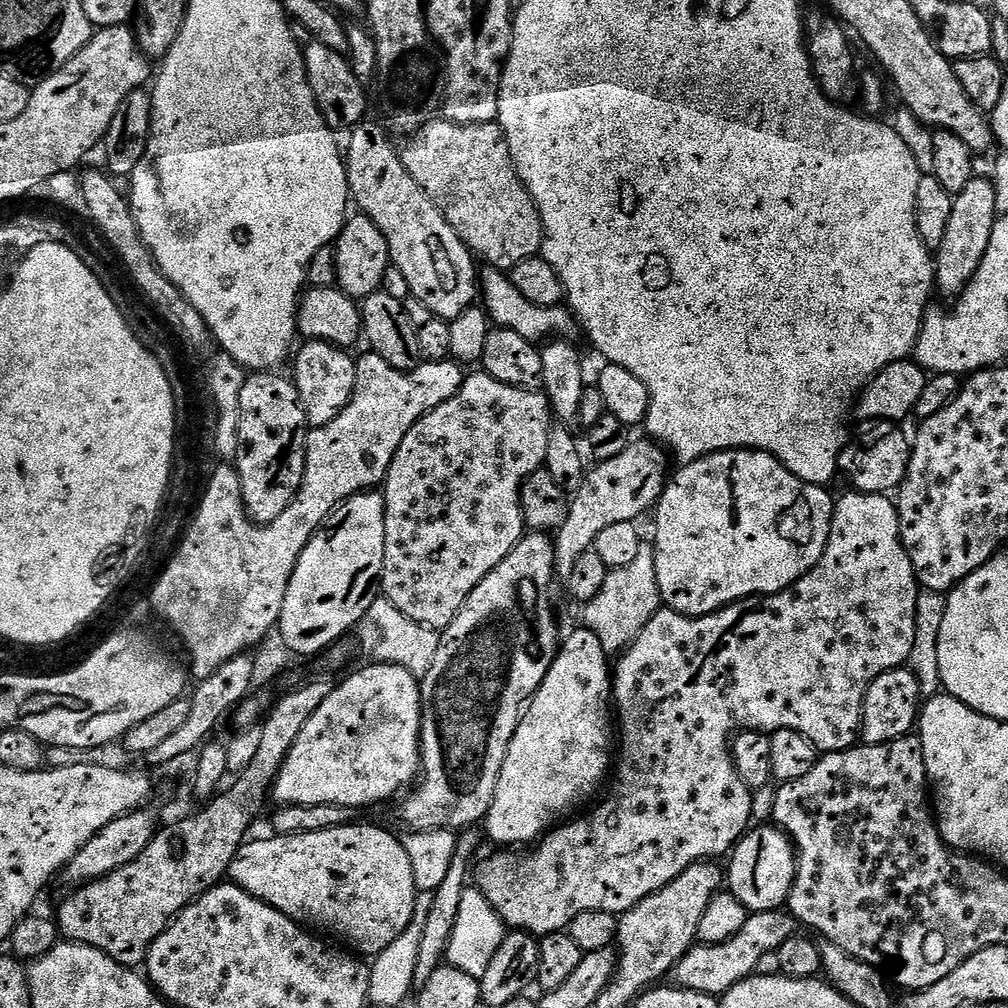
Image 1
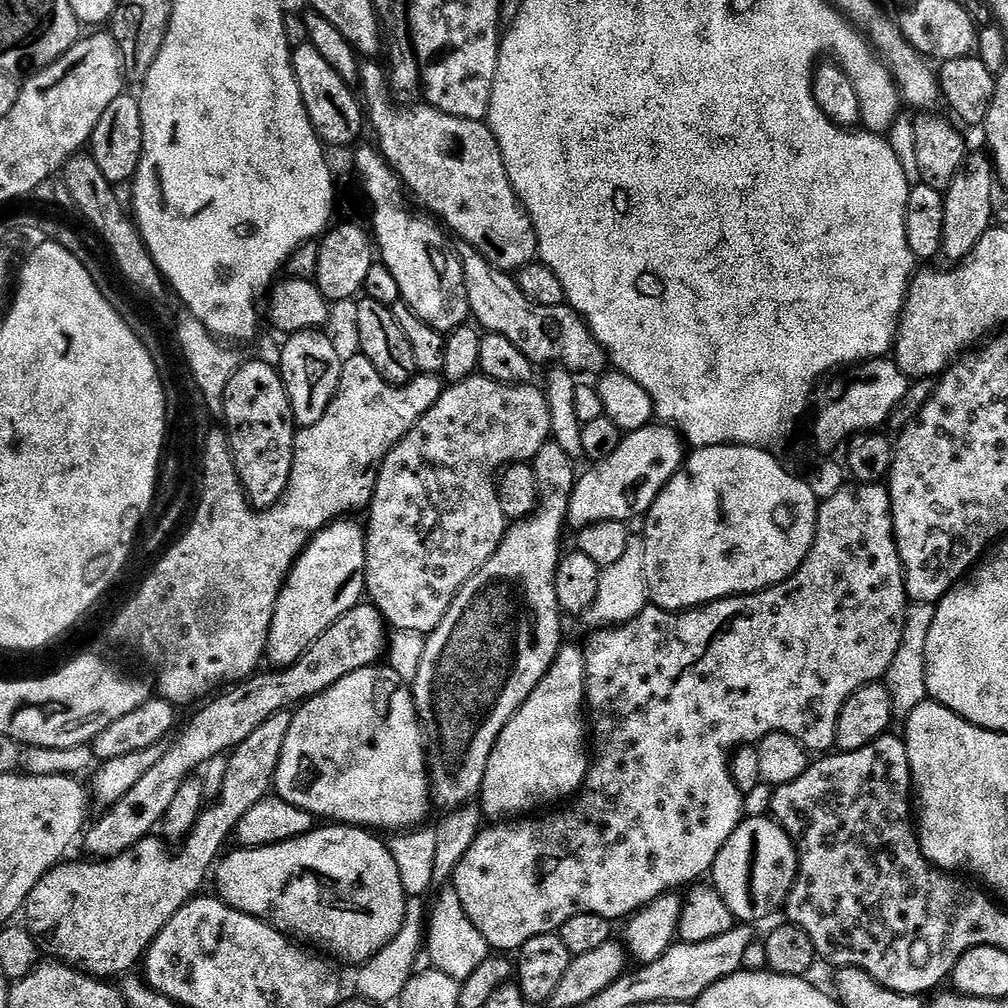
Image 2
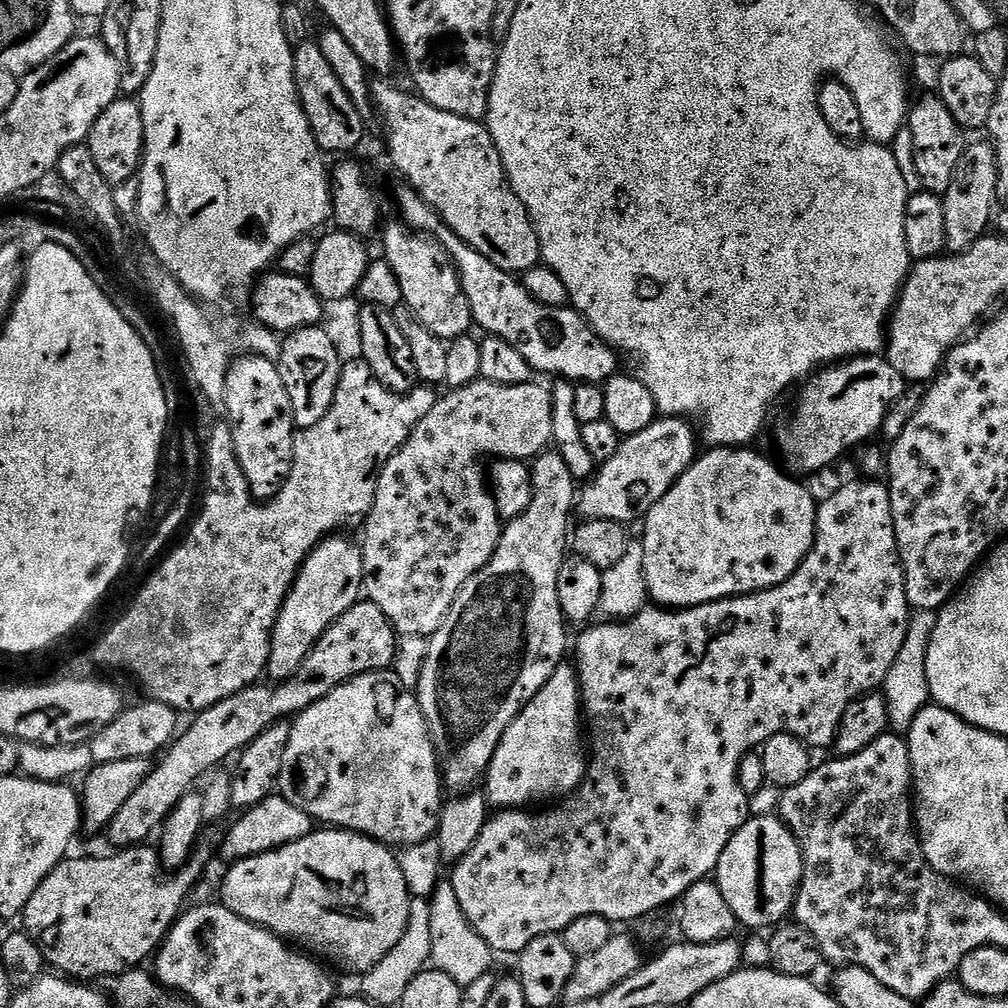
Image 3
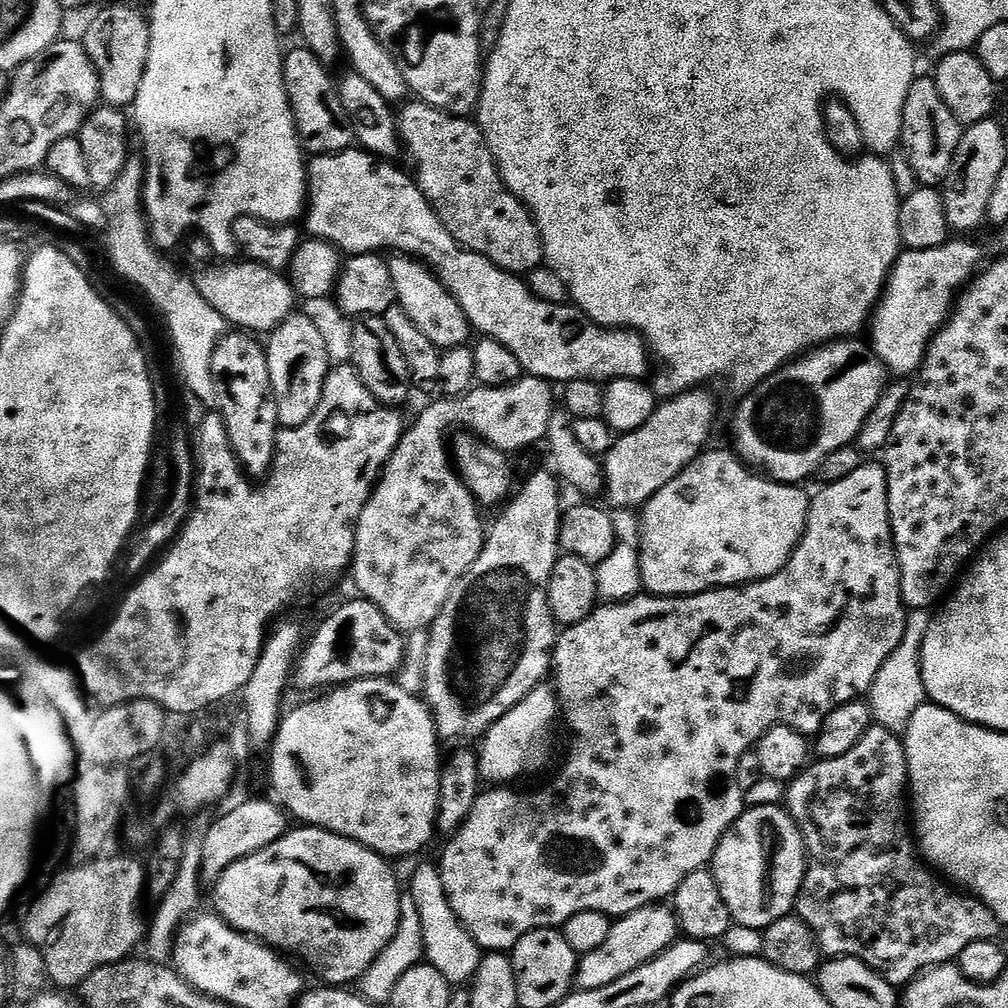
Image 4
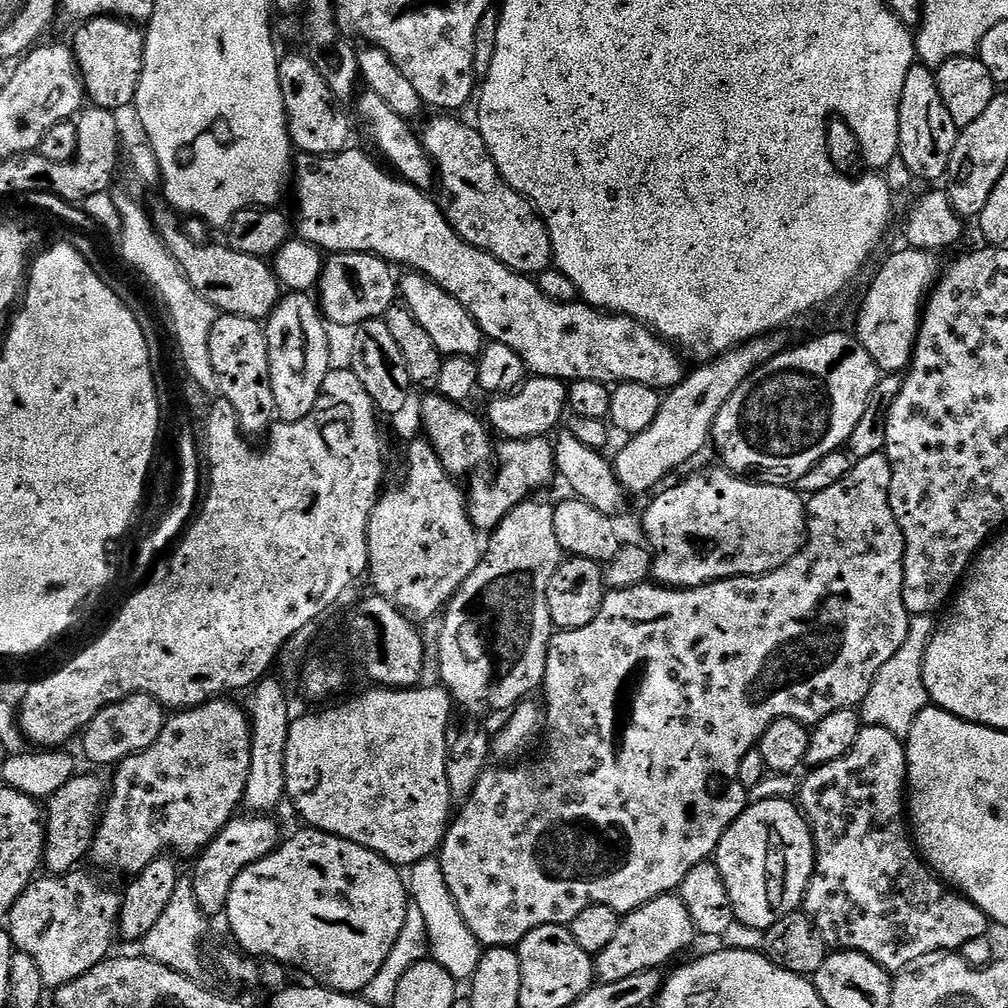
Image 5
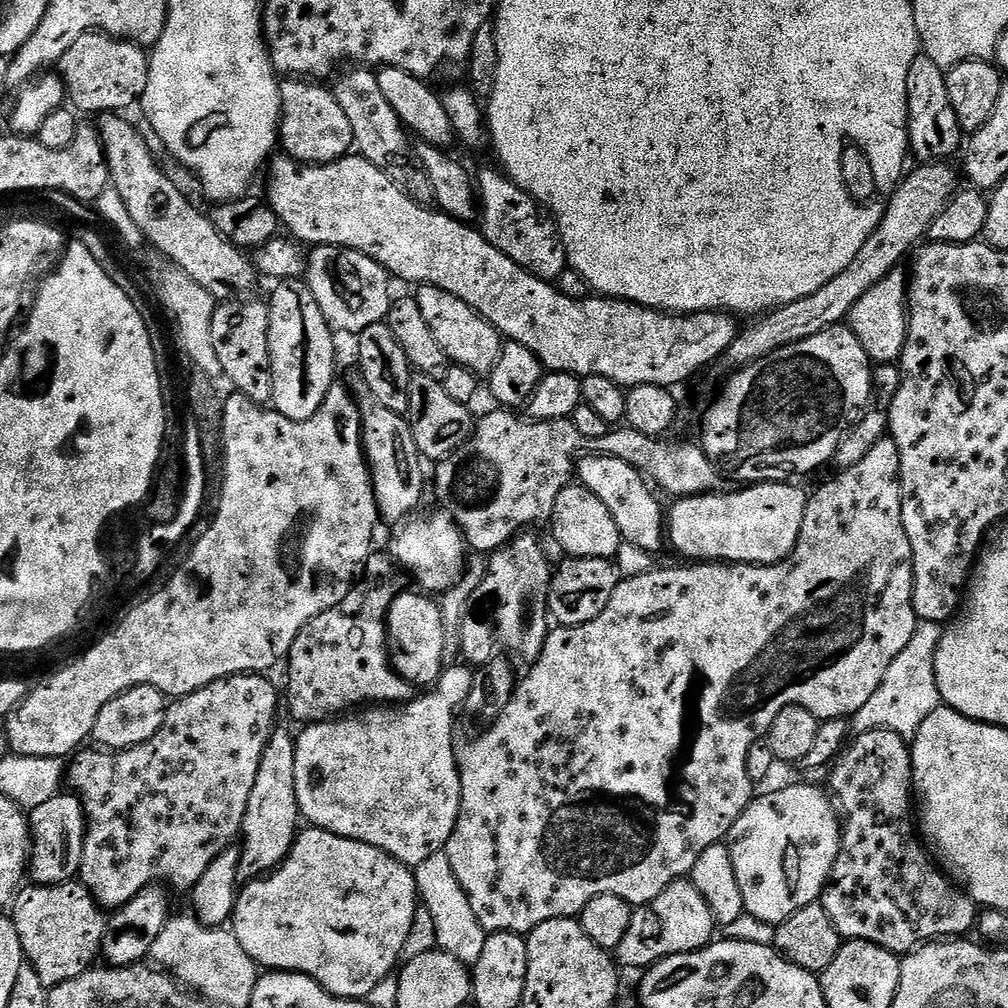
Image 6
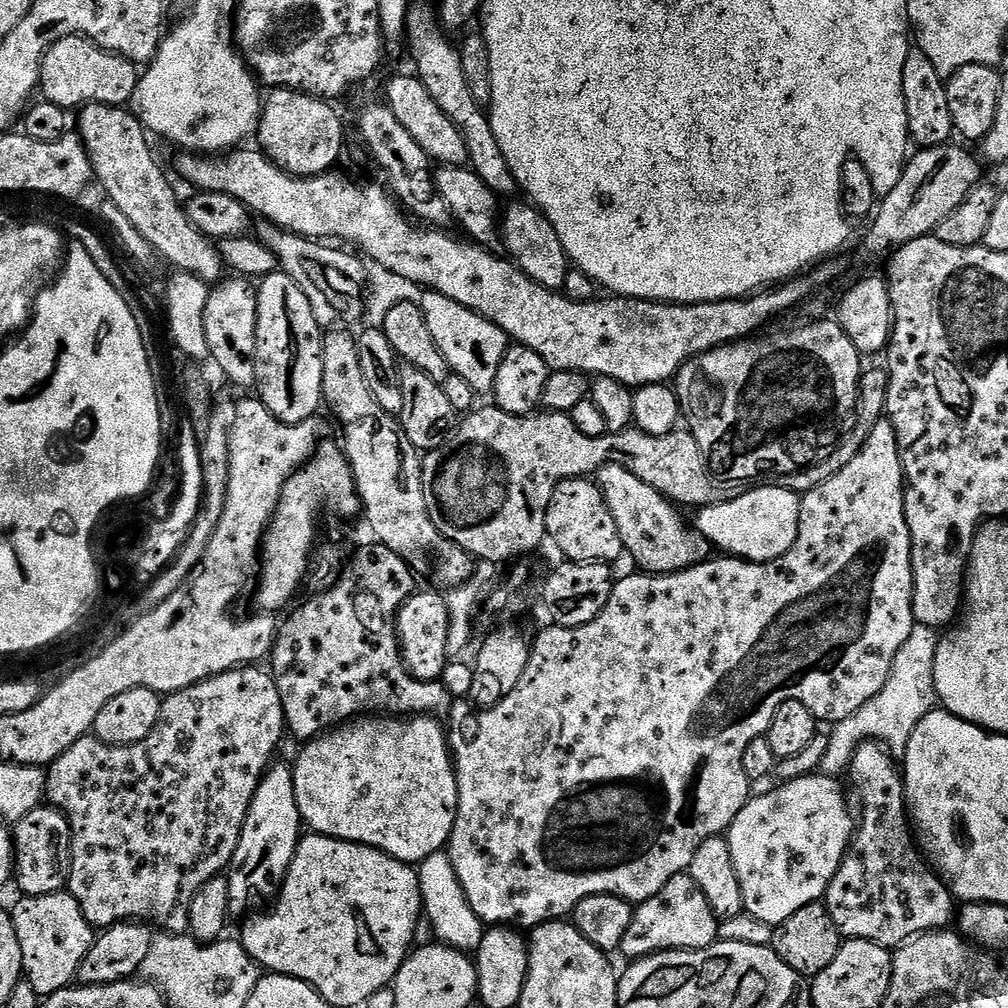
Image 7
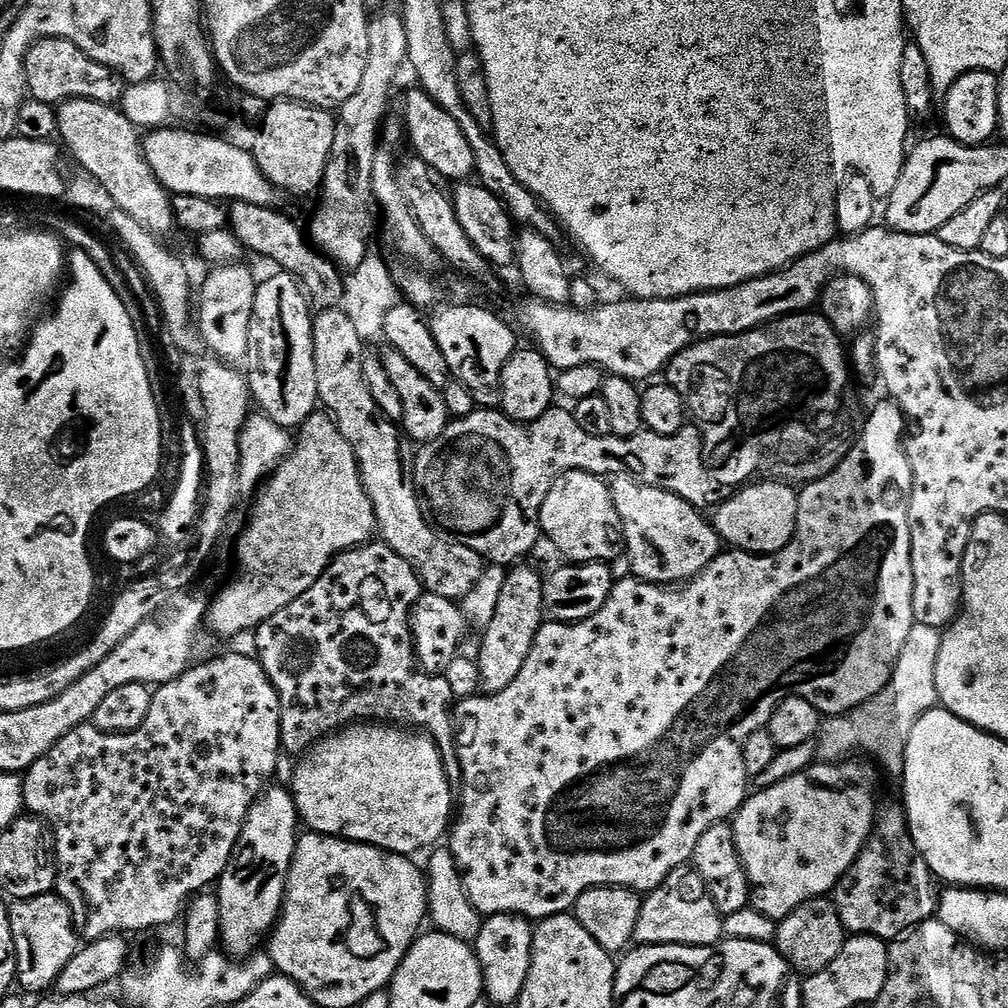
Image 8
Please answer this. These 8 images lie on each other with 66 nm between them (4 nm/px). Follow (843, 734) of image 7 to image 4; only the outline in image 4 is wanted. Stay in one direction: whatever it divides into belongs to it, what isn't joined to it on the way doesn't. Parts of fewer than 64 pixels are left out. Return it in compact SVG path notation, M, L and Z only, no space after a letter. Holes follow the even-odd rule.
M913 611L907 617L902 642L878 670L878 678L872 684L870 703L872 719L881 728L902 734L910 726L910 718L914 718L914 710L918 710L926 702L922 678L922 646L931 624L932 616L927 611Z

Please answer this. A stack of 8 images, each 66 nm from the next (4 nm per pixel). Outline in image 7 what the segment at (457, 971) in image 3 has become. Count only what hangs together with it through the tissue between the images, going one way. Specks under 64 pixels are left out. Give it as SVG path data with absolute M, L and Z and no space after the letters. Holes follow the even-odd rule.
M441 850L428 855L418 866L420 896L422 910L426 920L429 920L435 936L441 943L448 947L456 948L463 952L474 952L479 948L484 937L486 926L474 914L468 905L457 875L454 874L452 860L447 851Z

